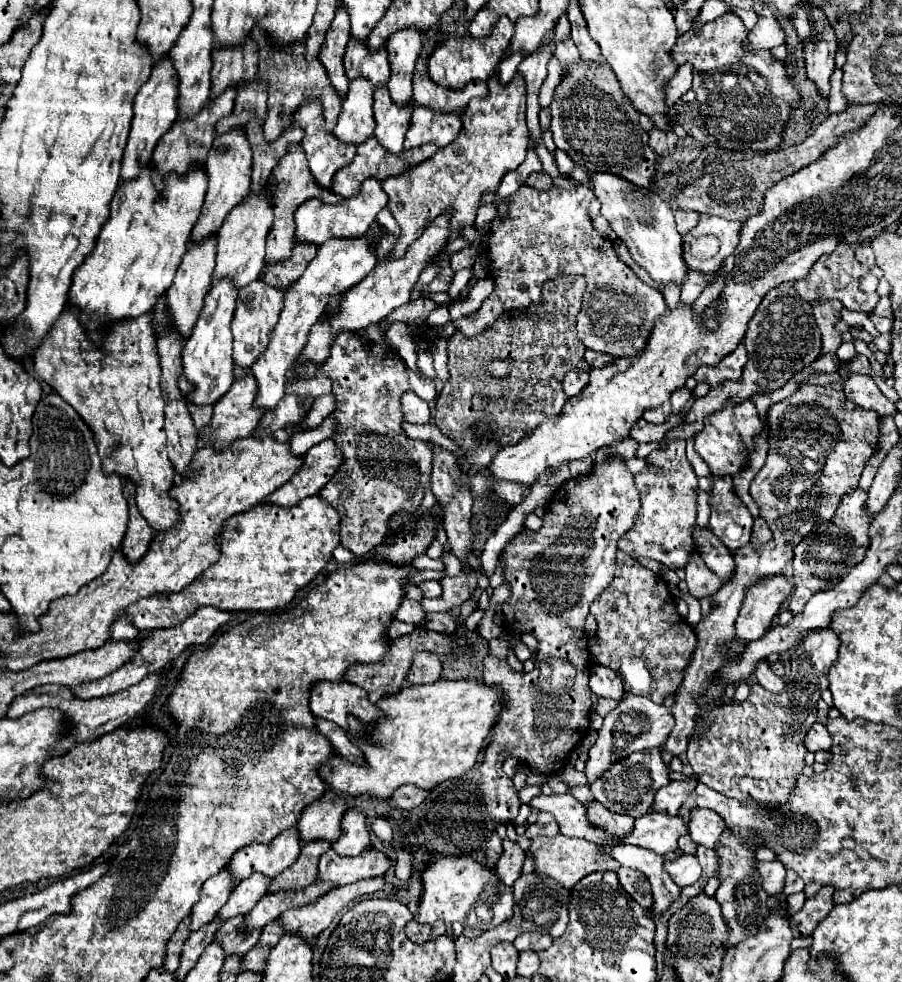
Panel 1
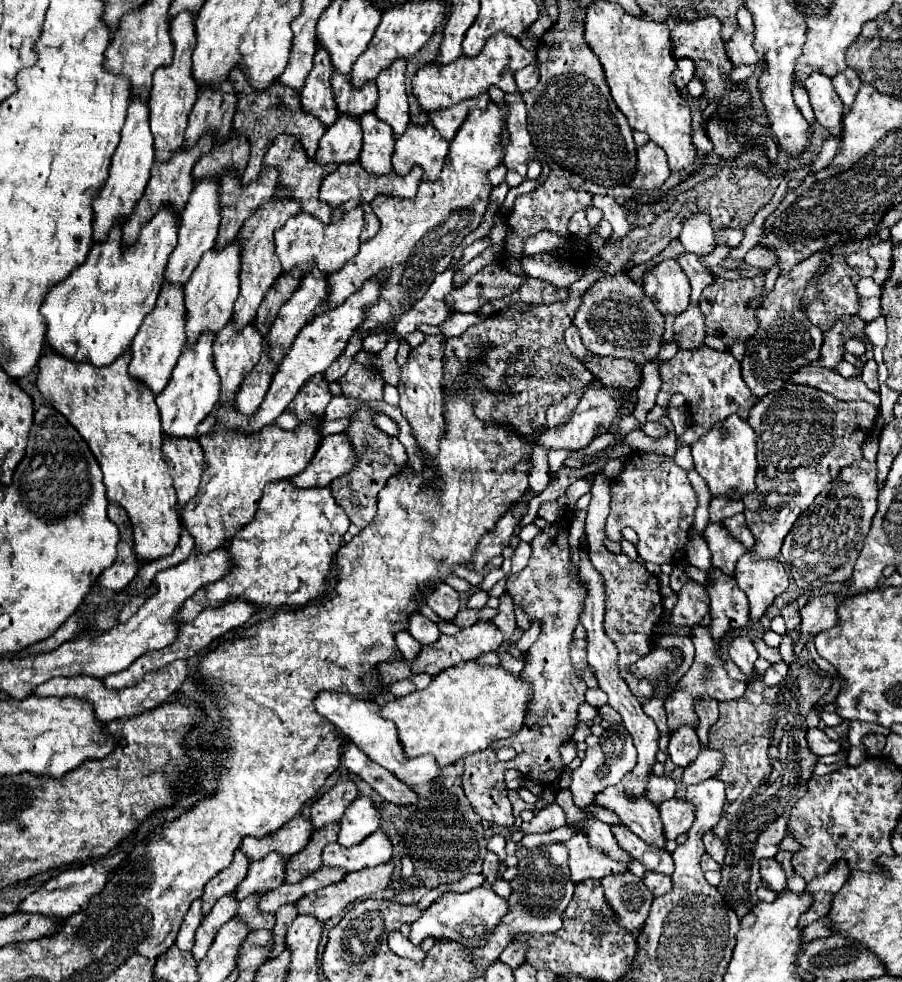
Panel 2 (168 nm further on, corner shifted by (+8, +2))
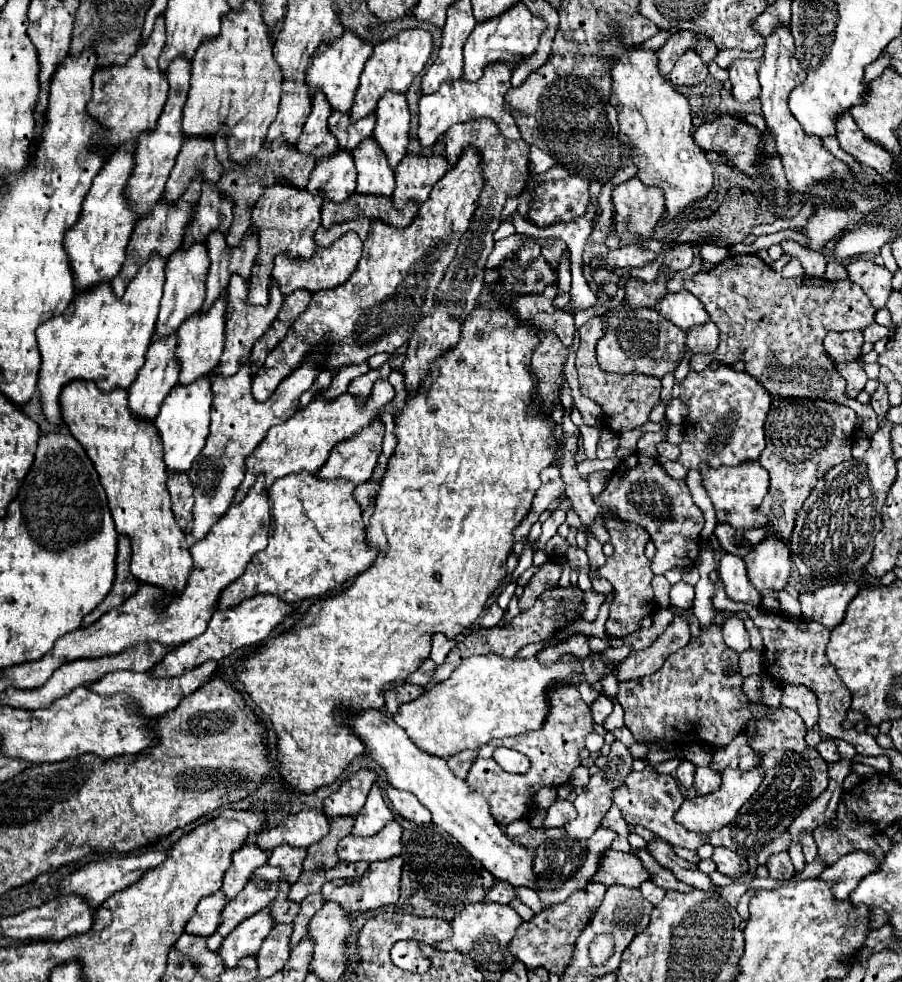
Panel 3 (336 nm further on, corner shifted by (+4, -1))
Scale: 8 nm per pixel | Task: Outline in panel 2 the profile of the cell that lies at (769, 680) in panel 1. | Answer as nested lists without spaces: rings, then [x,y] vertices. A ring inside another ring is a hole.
[[[734,636],[732,642],[730,642],[730,650],[728,652],[730,652],[730,658],[738,664],[738,668],[746,676],[752,676],[754,662],[756,662],[758,654],[756,654],[756,648],[750,642],[750,638],[746,638],[746,636]]]

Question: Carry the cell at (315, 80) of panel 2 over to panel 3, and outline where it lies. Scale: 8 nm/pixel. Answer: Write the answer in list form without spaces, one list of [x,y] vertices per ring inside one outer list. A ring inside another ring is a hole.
[[[318,93],[312,97],[312,113],[308,115],[302,135],[298,139],[298,149],[308,151],[316,159],[322,159],[324,155],[330,155],[338,149],[338,143],[328,129],[328,115],[332,113],[328,99],[324,93]]]

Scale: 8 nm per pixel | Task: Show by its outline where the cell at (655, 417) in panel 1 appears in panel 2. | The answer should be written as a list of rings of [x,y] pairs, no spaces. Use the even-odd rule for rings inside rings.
[[[646,422],[646,424],[642,426],[642,430],[644,430],[644,434],[650,436],[650,438],[664,438],[664,436],[668,436],[668,430],[666,430],[660,422]]]

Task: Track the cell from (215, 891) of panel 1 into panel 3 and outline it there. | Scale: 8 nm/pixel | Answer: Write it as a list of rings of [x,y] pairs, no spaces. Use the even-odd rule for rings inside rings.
[[[250,841],[250,843],[246,843],[240,851],[236,851],[232,859],[234,859],[234,861],[232,861],[230,869],[228,869],[226,875],[224,875],[224,885],[222,885],[222,889],[220,889],[220,891],[224,893],[224,897],[226,897],[226,901],[234,899],[234,897],[246,887],[250,875],[252,875],[260,865],[266,863],[268,853],[260,851],[260,847],[256,847],[256,845]]]

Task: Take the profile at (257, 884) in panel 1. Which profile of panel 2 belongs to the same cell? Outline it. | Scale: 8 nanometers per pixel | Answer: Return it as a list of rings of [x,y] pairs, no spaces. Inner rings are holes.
[[[276,852],[268,854],[264,860],[252,862],[246,880],[234,892],[236,898],[242,900],[258,890],[274,890],[280,884],[284,884],[286,882],[286,872],[284,872],[286,862],[288,860],[284,860],[284,856],[280,856]]]

